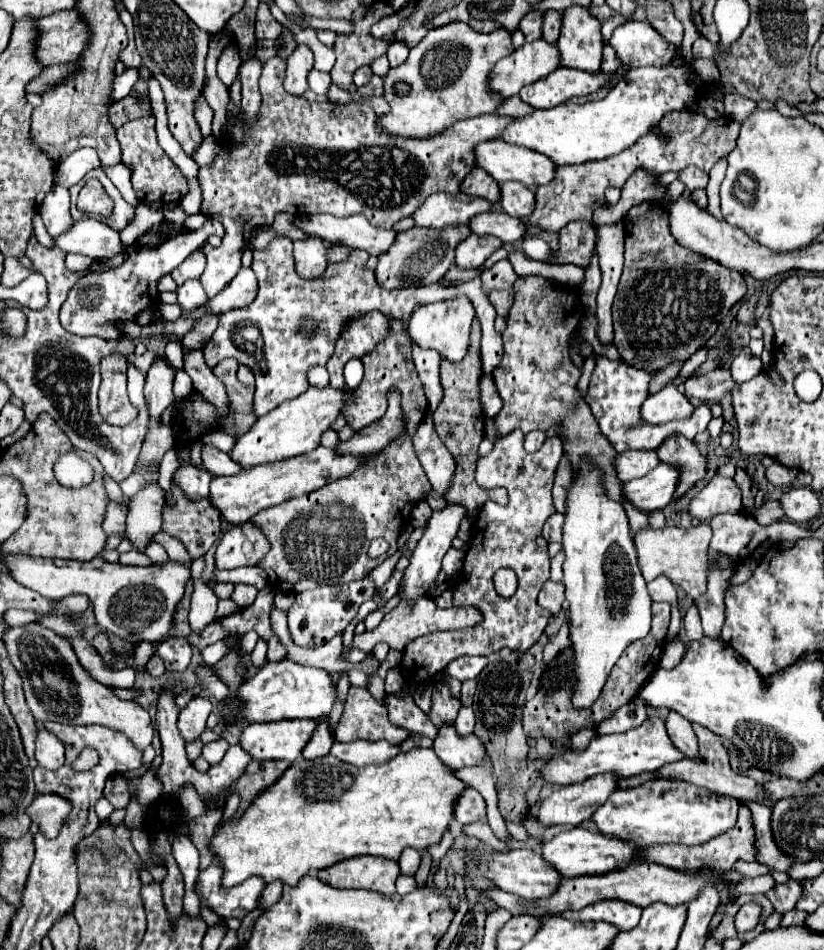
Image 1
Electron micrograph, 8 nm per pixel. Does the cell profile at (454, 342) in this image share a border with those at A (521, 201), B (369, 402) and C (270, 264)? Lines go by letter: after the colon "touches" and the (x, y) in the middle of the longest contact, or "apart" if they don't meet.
A: apart
B: touches (407, 333)
C: touches (448, 299)

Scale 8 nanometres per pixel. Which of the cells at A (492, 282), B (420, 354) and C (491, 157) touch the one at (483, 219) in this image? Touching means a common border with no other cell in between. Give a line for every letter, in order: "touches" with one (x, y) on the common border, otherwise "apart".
A: apart
B: apart
C: apart

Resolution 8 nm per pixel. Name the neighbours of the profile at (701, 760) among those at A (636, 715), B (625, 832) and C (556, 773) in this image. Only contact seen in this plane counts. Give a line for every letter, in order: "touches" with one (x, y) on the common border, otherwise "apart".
A: apart
B: touches (700, 786)
C: touches (670, 763)

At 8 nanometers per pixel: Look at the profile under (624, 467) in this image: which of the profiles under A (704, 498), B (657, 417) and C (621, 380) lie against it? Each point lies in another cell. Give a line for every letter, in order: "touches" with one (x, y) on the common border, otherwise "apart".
A: apart
B: apart
C: touches (637, 449)

